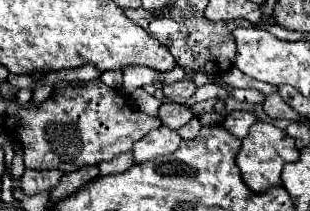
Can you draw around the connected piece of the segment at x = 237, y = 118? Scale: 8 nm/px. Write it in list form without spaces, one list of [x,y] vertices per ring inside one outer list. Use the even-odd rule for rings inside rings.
[[[233,111],[233,113],[229,113],[227,117],[225,117],[225,123],[223,123],[223,127],[229,131],[229,133],[233,133],[235,137],[239,137],[239,139],[243,139],[245,135],[247,135],[247,129],[253,125],[257,121],[257,115],[255,113],[247,113],[247,111]]]

